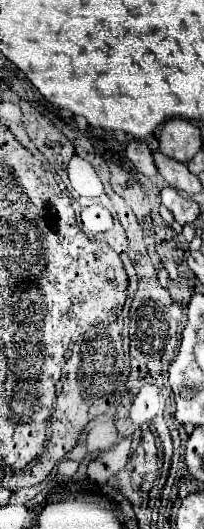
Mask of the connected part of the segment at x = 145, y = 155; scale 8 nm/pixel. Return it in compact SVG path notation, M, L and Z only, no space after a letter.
M134 140L128 142L126 156L136 166L136 170L142 172L144 176L154 176L158 172L154 166L154 160L152 160L152 152L144 142L134 142Z

